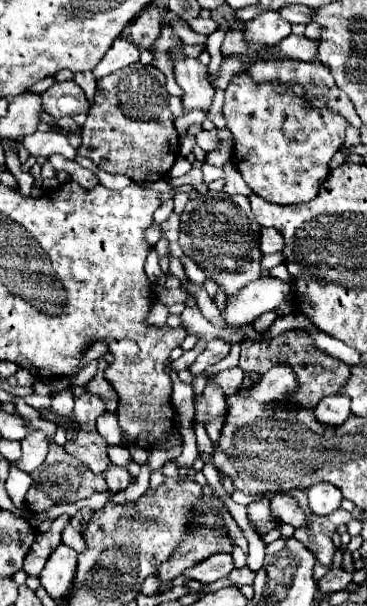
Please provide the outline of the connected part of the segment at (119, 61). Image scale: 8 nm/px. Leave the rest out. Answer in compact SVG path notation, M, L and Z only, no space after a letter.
M125 37L115 39L113 47L105 53L105 57L99 61L99 65L93 69L95 79L101 79L109 73L115 73L117 69L129 67L133 63L139 61L139 49L133 47L133 43L129 43Z

